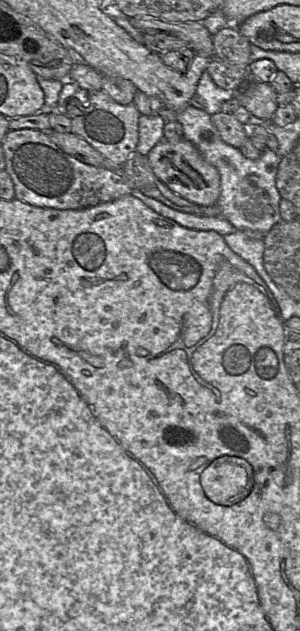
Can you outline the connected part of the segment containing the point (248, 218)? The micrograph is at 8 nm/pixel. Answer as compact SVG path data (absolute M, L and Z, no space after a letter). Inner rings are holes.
M188 105L178 112L162 108L161 116L175 120L183 127L183 138L190 141L203 159L213 165L220 175L220 195L216 203L219 215L228 220L237 231L252 230L266 234L282 221L279 210L281 195L276 187L276 176L281 161L275 151L265 149L256 160L246 158L241 150L225 143L214 126L211 115Z

